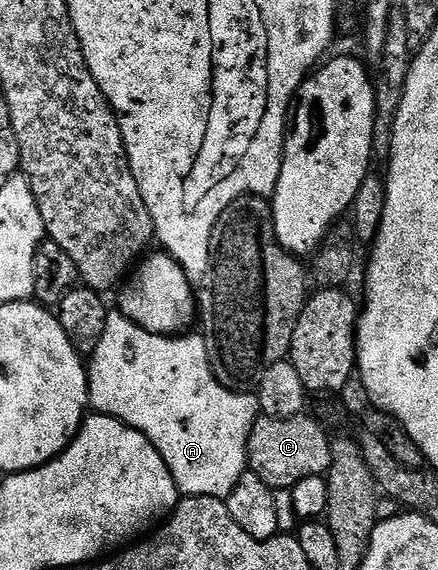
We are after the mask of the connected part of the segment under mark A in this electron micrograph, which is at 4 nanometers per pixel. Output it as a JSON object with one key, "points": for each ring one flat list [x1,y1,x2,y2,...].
{"points":[[120,315,117,318,117,321,116,318,114,321,114,331,109,331,106,335,102,335,102,343,98,343,98,347,90,354,90,360,87,362,89,406,95,412,118,419,122,423,126,423,134,431,146,435,146,439,150,439,150,443,154,443,158,455,162,455,166,467,170,467,170,475,174,475,176,488,180,490,184,497,218,497,226,499,230,495,230,491,234,491,238,479,242,479,242,475,249,472,248,440,257,417,261,416,259,396,252,391,236,393,232,389,226,388,222,383,218,383,218,379,210,367,210,359,208,358,203,336,184,337,188,335,148,333,126,316]]}

